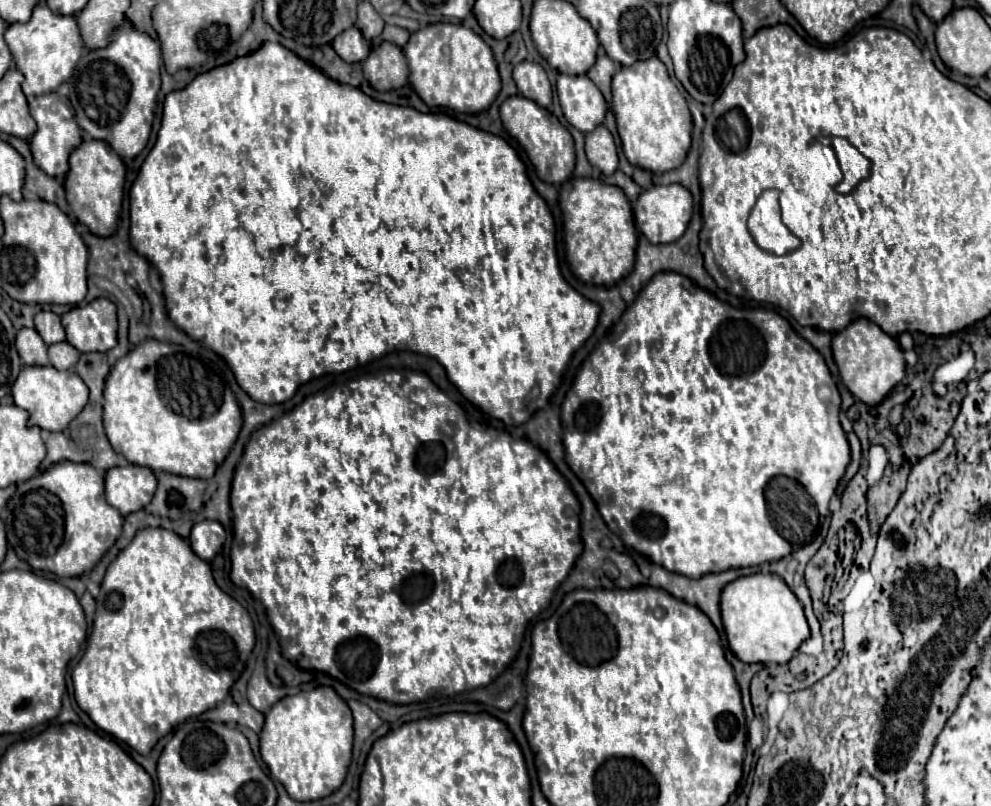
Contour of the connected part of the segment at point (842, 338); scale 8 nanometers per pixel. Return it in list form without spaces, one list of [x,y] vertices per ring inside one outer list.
[[[856,319],[844,331],[836,333],[832,337],[832,351],[842,383],[866,405],[878,405],[904,377],[904,357],[898,341],[868,319]]]

